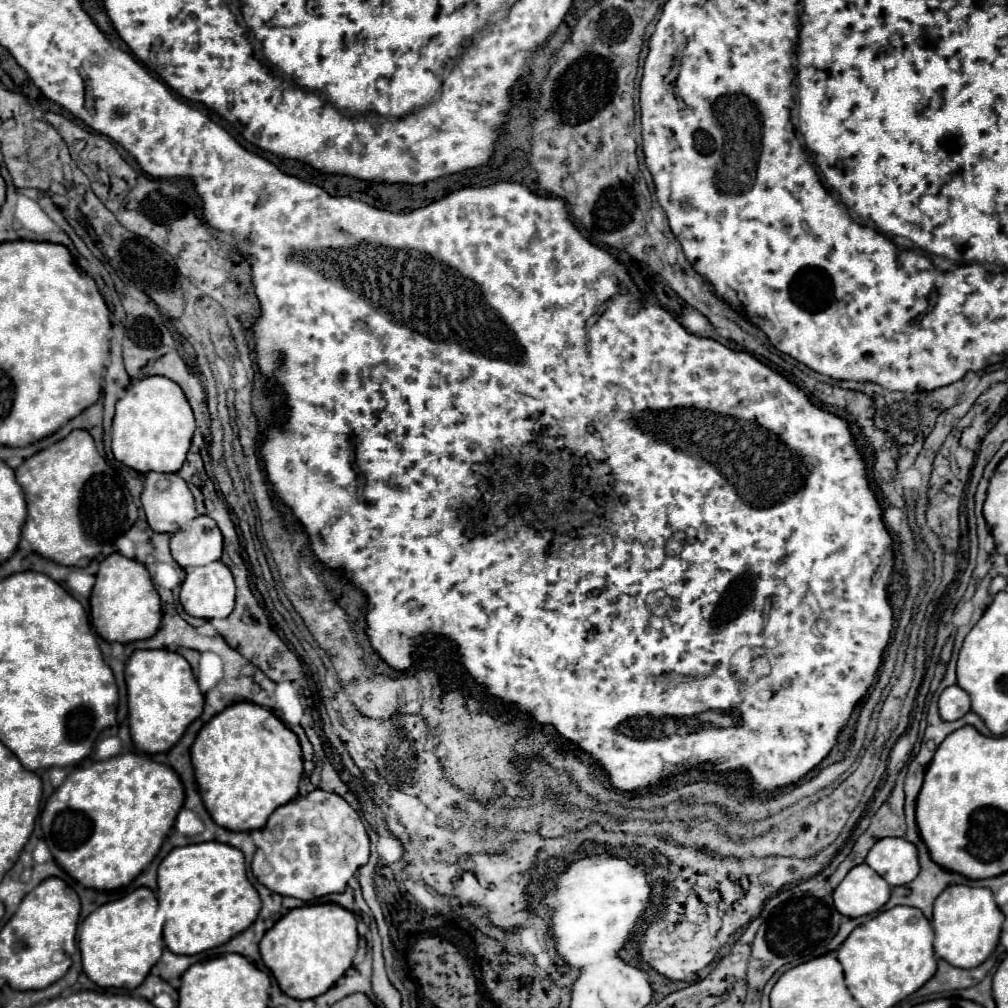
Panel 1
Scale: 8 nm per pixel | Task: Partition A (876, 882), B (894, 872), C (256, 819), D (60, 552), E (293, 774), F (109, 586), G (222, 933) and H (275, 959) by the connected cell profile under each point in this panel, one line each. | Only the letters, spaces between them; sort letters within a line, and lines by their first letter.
A
B
C E
D
F
G
H

